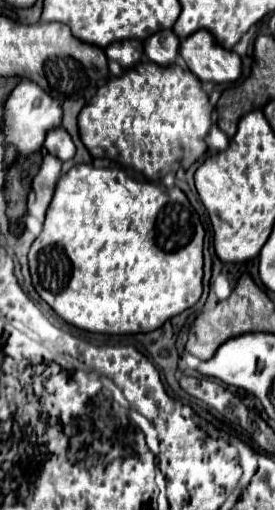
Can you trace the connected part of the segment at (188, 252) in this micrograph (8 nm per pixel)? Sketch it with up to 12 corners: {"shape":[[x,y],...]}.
{"shape":[[75,165],[29,271],[69,325],[147,333],[203,291],[179,187]]}

